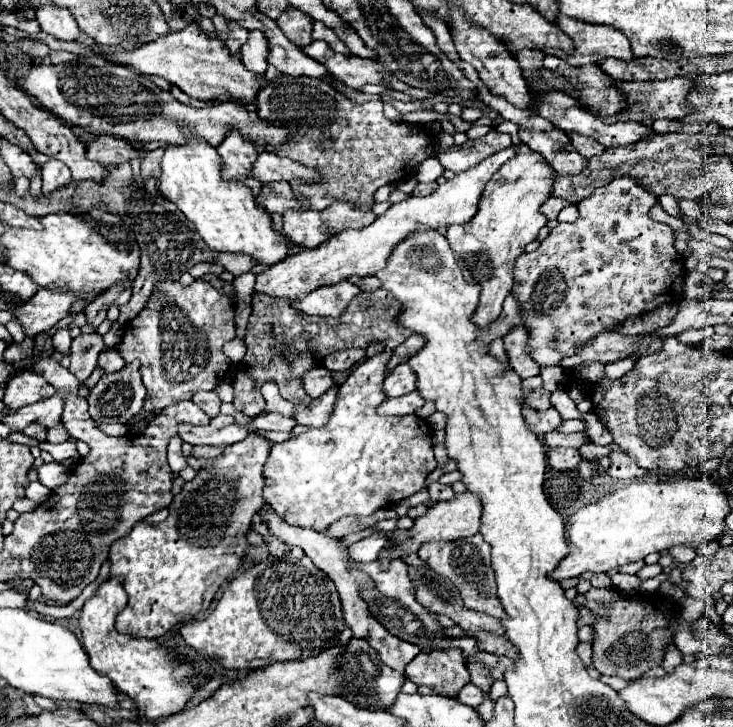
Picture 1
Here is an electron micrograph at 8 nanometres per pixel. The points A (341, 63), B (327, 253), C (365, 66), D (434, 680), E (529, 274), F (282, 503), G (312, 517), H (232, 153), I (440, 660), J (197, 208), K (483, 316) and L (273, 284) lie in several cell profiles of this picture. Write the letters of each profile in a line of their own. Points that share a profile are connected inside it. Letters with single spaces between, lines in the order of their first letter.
A C
B L
D I
E
F G
H
J
K

